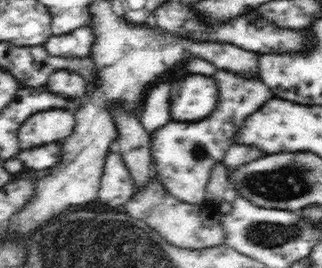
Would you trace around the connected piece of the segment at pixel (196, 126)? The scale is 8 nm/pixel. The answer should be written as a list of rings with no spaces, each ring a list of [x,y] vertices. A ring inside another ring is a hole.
[[[218,69],[212,77],[216,81],[220,92],[218,96],[221,98],[206,118],[198,122],[171,120],[150,136],[151,161],[156,179],[174,198],[190,205],[204,203],[212,169],[216,164],[223,163],[224,156],[228,148],[234,145],[235,136],[241,130],[245,118],[275,97],[272,89],[264,84],[259,74],[246,77]]]

